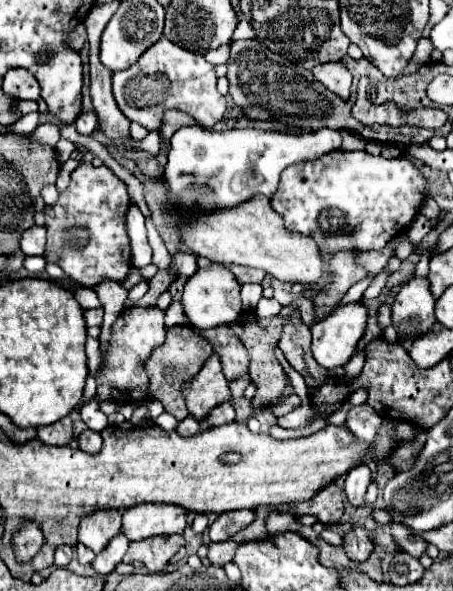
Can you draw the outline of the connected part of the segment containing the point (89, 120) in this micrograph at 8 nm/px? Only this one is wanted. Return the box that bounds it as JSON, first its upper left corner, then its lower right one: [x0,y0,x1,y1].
[77,111,97,135]

